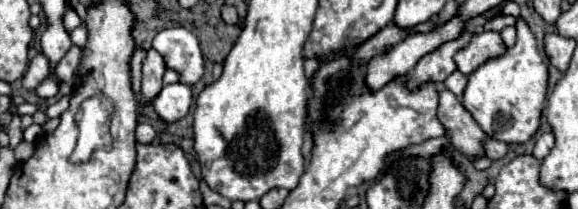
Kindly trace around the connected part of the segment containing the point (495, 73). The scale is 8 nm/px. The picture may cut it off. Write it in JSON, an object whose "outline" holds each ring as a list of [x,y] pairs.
{"outline":[[[518,19],[518,41],[504,55],[488,59],[476,71],[468,75],[468,85],[462,97],[464,107],[472,113],[482,131],[504,143],[526,143],[540,125],[540,113],[544,109],[548,67],[538,53],[536,39],[528,25]]]}

